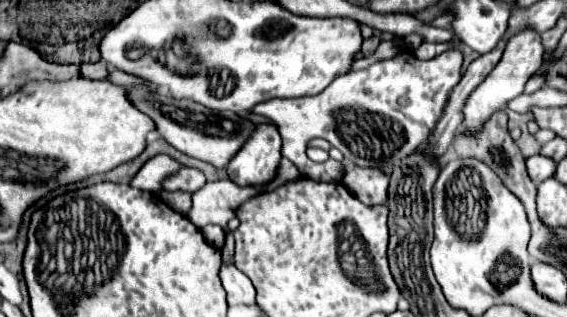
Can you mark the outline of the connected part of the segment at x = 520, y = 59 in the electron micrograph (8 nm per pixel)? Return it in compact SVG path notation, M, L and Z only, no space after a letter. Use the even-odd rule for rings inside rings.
M525 27L517 33L513 33L513 37L509 39L501 61L497 63L497 67L487 75L487 79L469 95L465 107L463 107L463 131L465 133L477 133L481 129L481 125L487 121L487 117L499 109L505 109L505 103L517 95L521 95L527 79L541 67L543 63L543 43L541 43L541 33L535 31L533 27Z

